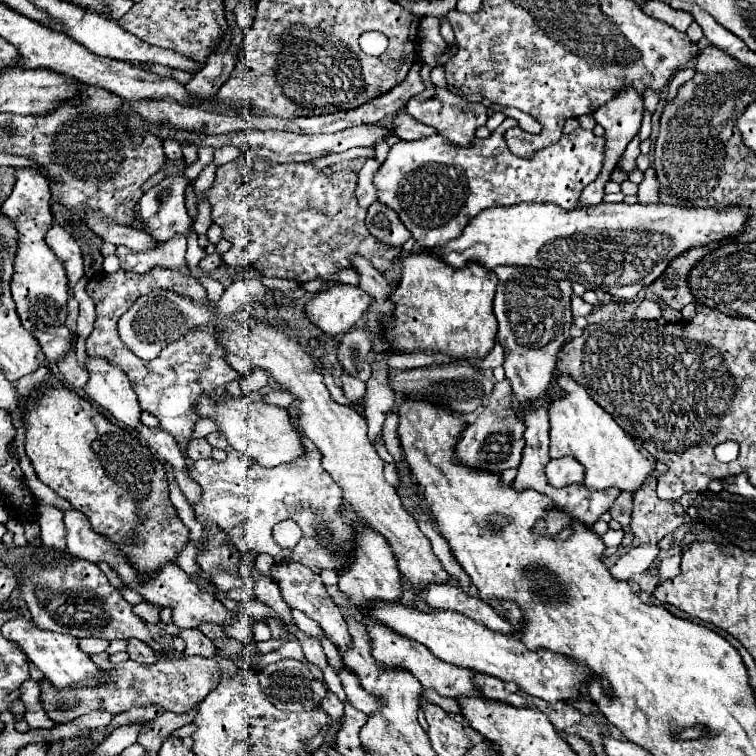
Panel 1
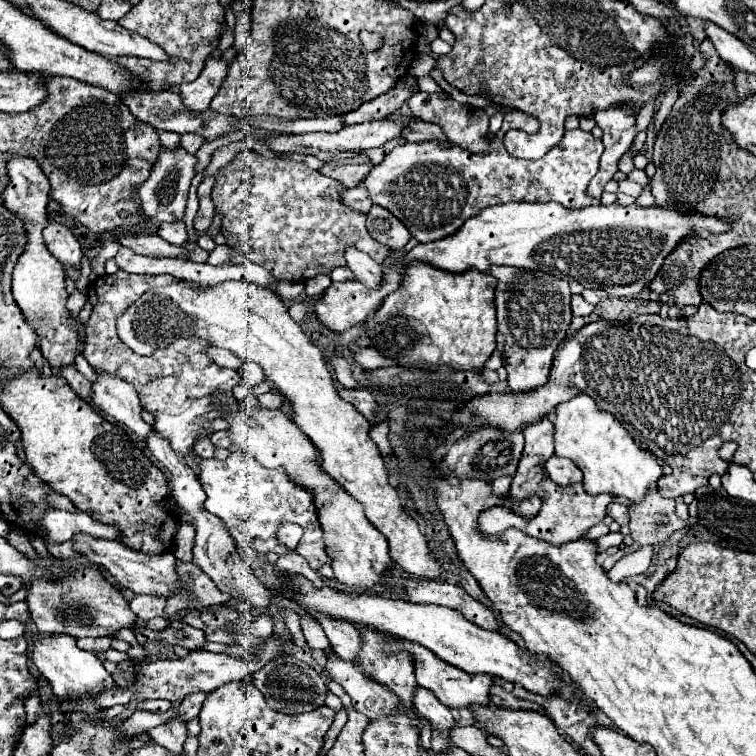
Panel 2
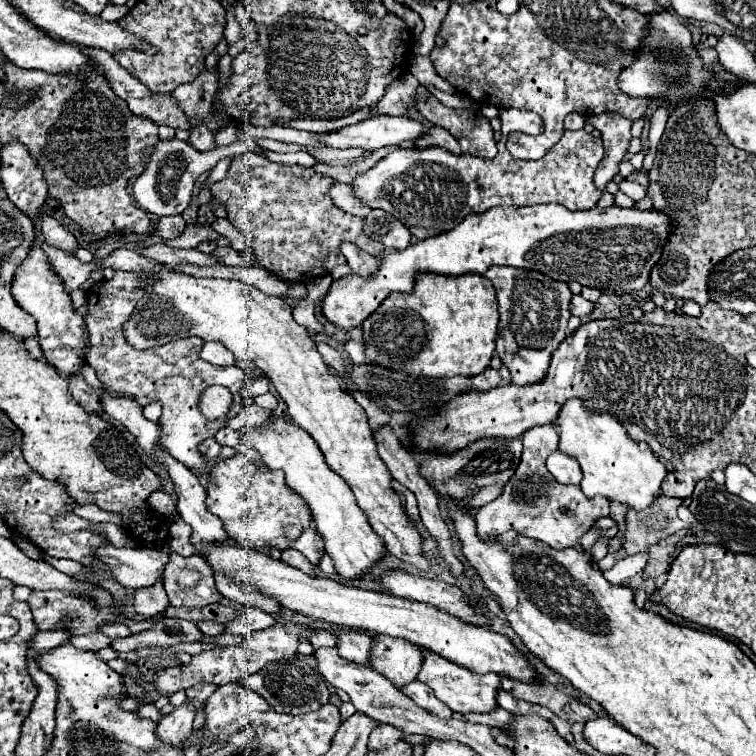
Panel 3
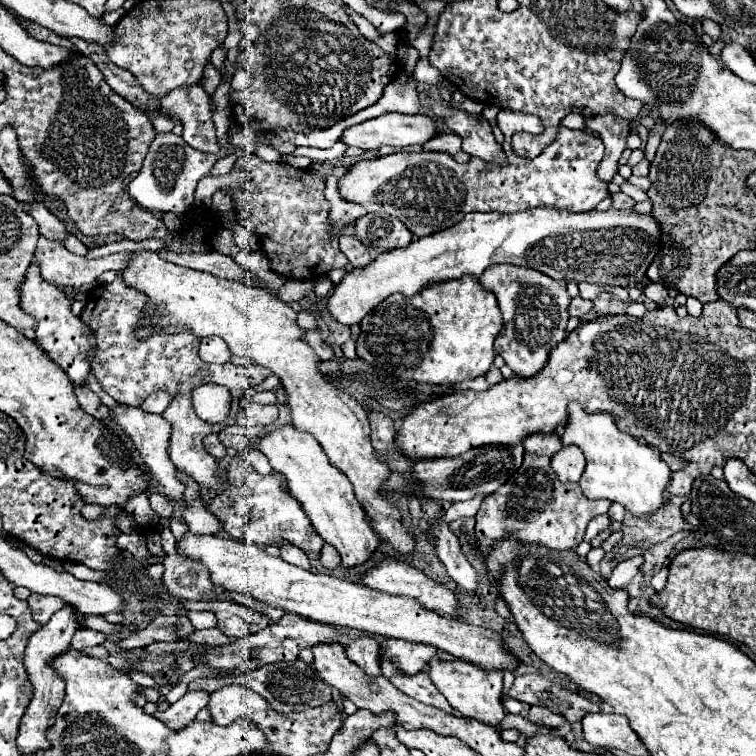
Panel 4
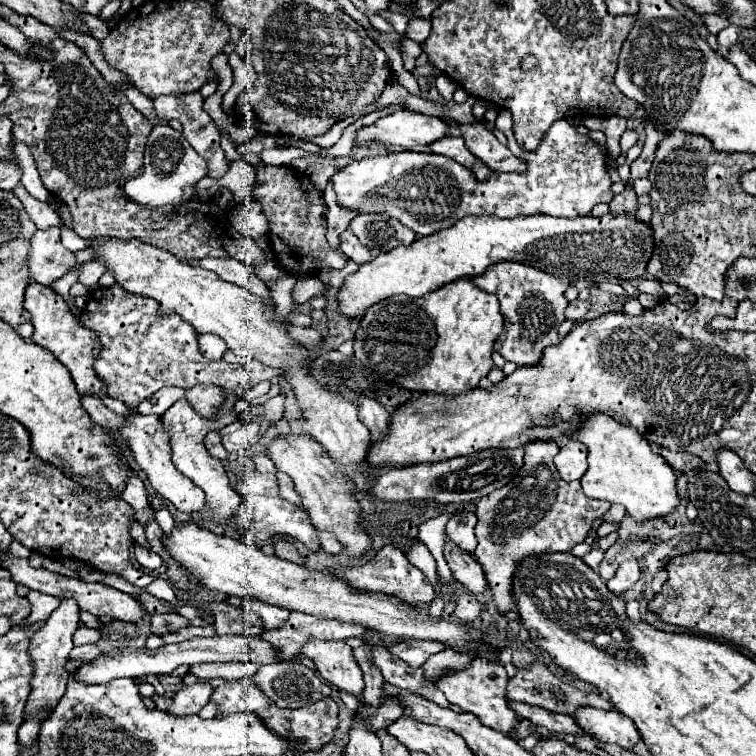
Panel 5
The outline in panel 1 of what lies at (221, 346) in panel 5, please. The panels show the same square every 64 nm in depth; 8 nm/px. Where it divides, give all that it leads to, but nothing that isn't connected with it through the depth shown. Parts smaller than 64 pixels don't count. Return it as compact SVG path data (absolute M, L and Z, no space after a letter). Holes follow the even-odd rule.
M224 354L224 360L226 360L226 364L228 364L228 366L232 366L232 368L242 376L242 378L244 378L244 376L248 376L248 374L250 374L250 370L252 370L252 362L248 362L248 360L240 358L240 356Z

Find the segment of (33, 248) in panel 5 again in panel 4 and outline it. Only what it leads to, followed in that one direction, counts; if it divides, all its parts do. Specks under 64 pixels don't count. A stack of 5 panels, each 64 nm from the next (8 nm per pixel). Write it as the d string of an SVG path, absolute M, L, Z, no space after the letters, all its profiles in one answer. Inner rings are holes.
M38 236L38 246L36 246L36 252L34 252L34 264L38 266L42 280L52 282L52 284L56 284L56 286L70 286L70 288L76 288L76 286L82 286L82 284L92 284L92 282L96 282L96 280L100 278L100 274L106 272L106 270L116 270L116 272L120 272L120 268L124 268L126 260L128 260L128 254L126 254L126 252L88 260L88 258L84 258L84 256L76 256L76 254L72 254L70 250L66 250L62 242L58 242L58 240L48 240L48 238L44 238L44 236Z

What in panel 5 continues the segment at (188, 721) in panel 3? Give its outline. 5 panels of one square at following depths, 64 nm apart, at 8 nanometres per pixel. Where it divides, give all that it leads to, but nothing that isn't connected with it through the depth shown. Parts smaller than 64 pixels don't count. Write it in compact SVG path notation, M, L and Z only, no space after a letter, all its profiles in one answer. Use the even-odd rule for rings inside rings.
M196 682L190 686L182 686L174 696L174 704L168 708L172 714L198 714L212 696L212 686L208 682Z

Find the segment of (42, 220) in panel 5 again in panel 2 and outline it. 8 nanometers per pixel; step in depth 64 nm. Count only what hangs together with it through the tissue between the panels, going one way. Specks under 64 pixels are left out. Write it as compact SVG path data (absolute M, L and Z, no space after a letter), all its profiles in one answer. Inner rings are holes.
M48 222L48 226L44 228L44 242L58 260L64 260L64 264L80 266L82 248L66 226L58 222Z

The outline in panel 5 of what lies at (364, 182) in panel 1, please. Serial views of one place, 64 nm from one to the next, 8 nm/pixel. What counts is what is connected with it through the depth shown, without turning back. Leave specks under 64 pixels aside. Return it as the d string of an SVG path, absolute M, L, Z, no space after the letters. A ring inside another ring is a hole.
M328 184L326 190L324 190L324 202L326 202L328 212L330 212L328 234L326 234L328 244L330 244L332 248L340 248L340 238L338 238L338 236L340 236L342 230L348 228L350 220L352 220L356 214L354 214L354 212L348 212L348 210L344 210L344 208L340 208L340 206L336 204L336 194L332 192L330 184Z

